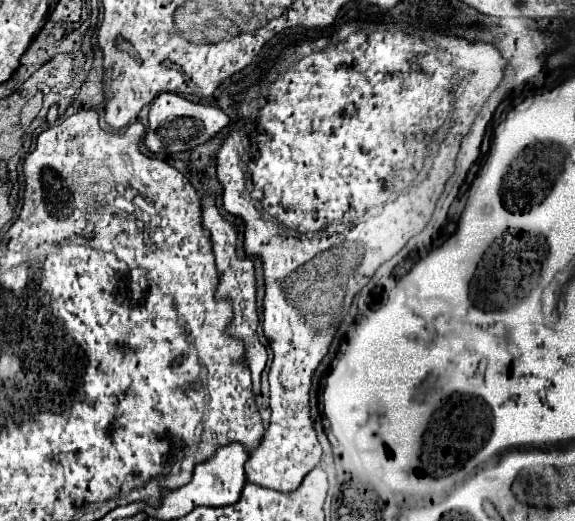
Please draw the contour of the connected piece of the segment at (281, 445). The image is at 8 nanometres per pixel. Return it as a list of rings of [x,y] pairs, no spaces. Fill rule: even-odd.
[[[350,20],[338,32],[334,32],[332,36],[324,34],[320,38],[310,38],[310,40],[298,42],[296,46],[288,46],[286,50],[282,50],[276,64],[272,64],[270,70],[260,78],[260,82],[256,82],[248,90],[236,92],[236,94],[244,94],[244,96],[232,94],[232,102],[236,104],[238,116],[236,116],[232,128],[230,128],[230,134],[224,138],[222,146],[216,150],[216,178],[220,180],[220,184],[224,188],[224,192],[222,192],[224,208],[232,216],[236,216],[244,222],[244,252],[246,252],[246,256],[258,256],[262,260],[264,292],[266,292],[264,294],[264,324],[262,324],[262,330],[264,330],[264,336],[268,338],[270,348],[274,352],[274,362],[272,362],[270,376],[268,376],[270,378],[272,418],[270,418],[270,426],[266,430],[266,436],[262,438],[262,444],[258,446],[258,450],[254,450],[250,454],[250,460],[244,466],[246,468],[246,482],[258,484],[258,486],[264,486],[264,488],[270,488],[270,490],[276,490],[276,492],[292,492],[302,484],[304,476],[320,462],[322,446],[316,438],[316,430],[314,430],[312,418],[310,418],[312,374],[318,368],[318,364],[322,362],[322,358],[328,354],[330,342],[332,342],[340,322],[348,314],[354,296],[370,282],[370,278],[374,276],[374,272],[378,270],[380,264],[384,264],[394,254],[398,254],[404,248],[404,244],[412,236],[422,232],[424,226],[428,224],[428,220],[434,212],[436,200],[444,192],[444,184],[454,172],[454,158],[458,154],[460,140],[468,134],[476,114],[482,110],[488,96],[498,88],[498,84],[504,76],[504,72],[502,72],[504,64],[506,62],[500,62],[500,56],[498,56],[498,52],[492,44],[468,42],[466,38],[444,36],[444,34],[436,34],[436,32],[420,32],[420,30],[412,29],[411,26],[392,26],[392,24],[368,26],[368,24]],[[450,114],[452,114],[450,126],[448,126],[446,134],[440,138],[438,132],[446,124]],[[292,232],[298,232],[298,234],[304,234],[304,236],[310,236],[310,238],[296,238]]]

